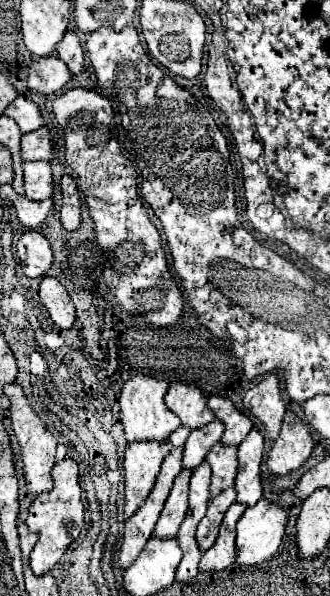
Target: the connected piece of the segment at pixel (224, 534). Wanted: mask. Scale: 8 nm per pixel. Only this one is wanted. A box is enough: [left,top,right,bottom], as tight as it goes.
[199,503,247,571]

